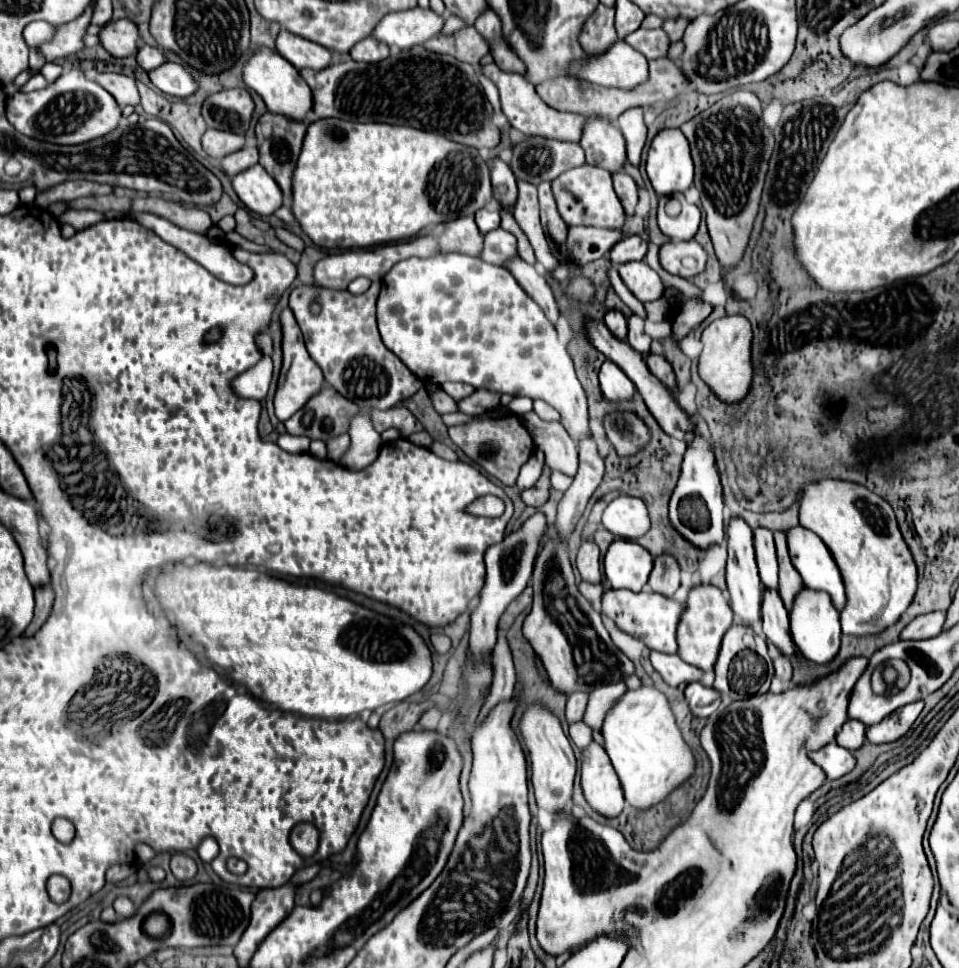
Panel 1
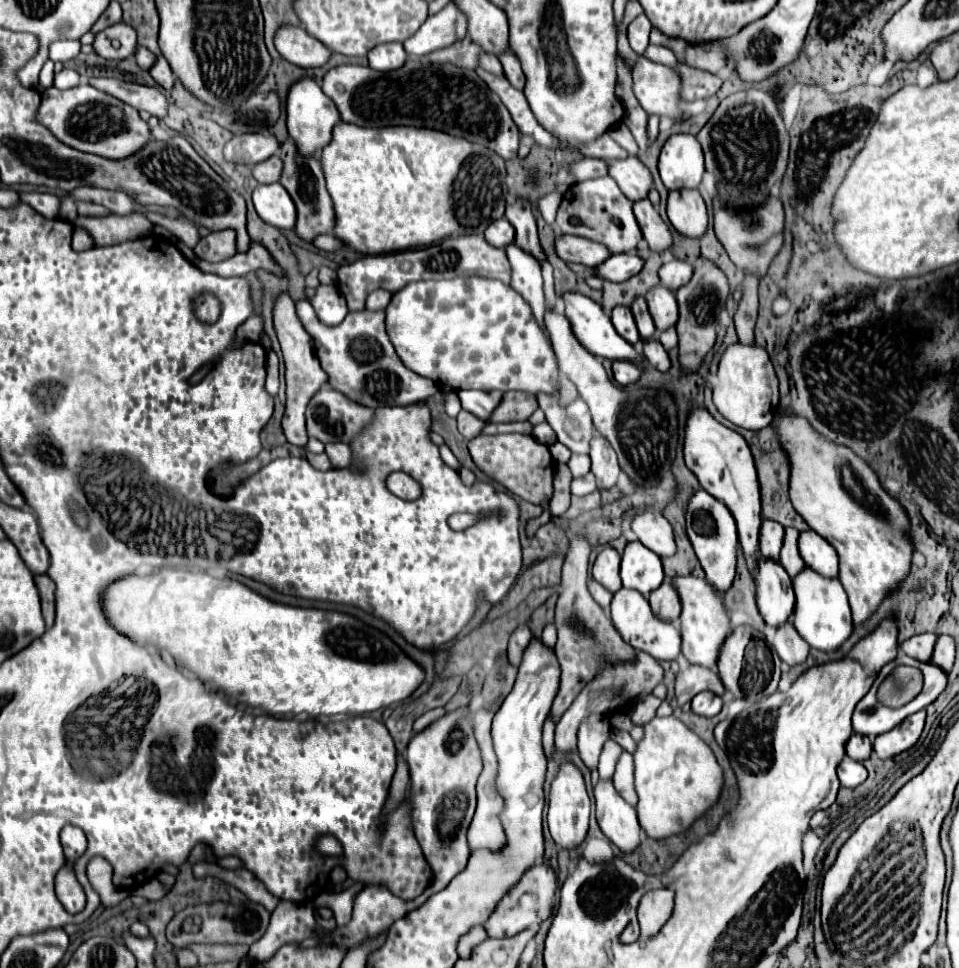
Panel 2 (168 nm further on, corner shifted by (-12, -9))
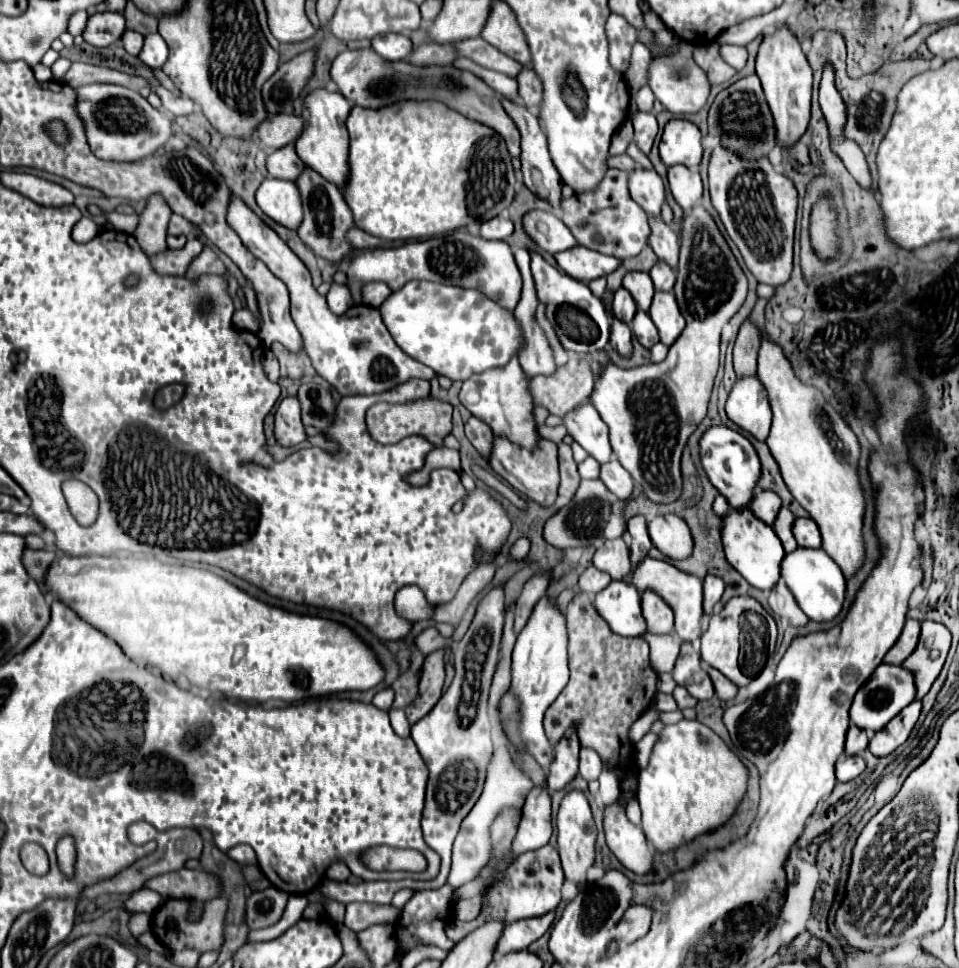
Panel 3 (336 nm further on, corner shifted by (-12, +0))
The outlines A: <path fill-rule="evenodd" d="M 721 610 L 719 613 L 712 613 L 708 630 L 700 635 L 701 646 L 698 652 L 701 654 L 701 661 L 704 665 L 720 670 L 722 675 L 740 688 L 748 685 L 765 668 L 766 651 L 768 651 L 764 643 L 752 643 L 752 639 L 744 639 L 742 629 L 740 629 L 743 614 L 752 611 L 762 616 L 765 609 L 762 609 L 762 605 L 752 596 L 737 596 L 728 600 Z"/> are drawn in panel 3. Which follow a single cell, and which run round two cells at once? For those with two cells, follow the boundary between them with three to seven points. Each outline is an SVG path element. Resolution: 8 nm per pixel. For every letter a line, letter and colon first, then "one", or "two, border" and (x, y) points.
A: one

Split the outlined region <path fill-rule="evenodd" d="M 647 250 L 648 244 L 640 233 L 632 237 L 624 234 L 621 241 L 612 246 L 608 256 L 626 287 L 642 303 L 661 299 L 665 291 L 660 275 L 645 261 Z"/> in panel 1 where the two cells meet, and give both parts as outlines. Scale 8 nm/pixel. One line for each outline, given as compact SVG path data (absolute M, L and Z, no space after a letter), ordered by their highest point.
M641 234L626 237L622 235L621 241L615 243L610 249L609 260L615 267L632 261L645 261L648 244L642 238Z
M632 261L616 267L626 287L642 303L661 299L665 287L660 275L646 261Z

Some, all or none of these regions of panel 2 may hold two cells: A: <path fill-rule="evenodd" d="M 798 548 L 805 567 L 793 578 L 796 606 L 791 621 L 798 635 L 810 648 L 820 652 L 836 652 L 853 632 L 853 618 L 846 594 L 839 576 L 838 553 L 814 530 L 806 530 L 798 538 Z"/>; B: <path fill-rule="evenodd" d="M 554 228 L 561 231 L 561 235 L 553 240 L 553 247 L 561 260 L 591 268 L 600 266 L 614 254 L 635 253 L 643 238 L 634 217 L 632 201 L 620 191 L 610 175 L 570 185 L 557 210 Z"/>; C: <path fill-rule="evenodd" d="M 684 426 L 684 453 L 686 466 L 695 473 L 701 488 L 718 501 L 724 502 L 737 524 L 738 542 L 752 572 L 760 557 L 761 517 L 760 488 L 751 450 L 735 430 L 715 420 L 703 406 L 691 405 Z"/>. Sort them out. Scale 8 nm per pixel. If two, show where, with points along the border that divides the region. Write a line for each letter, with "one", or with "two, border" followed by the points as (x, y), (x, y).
A: two, border (805, 567), (813, 569), (826, 578), (836, 579)
B: two, border (561, 235), (569, 233), (599, 241), (613, 254)
C: one

